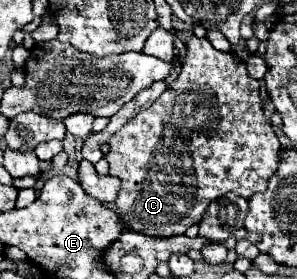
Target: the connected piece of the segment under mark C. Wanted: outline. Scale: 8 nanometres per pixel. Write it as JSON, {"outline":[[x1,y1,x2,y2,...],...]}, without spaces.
{"outline":[[190,37,186,41,184,65,182,65,182,73,178,75,178,79,150,107,140,111,122,129,118,129,110,137,108,145,110,145,110,151,104,155,104,159,110,165,110,175,114,175,122,181,122,189,120,189,120,195,116,199,116,207,120,209,120,217,124,219,126,229,136,231,136,233,144,233,144,235,148,235,148,231,144,227,190,227,190,225,200,223,208,203,212,203,212,199,220,197,220,193,232,191,232,193,236,193,244,199,250,199,254,193,266,191,268,179,272,177,272,171,276,171,276,159,280,159,280,141,278,141,276,133,272,131,272,125,268,123,268,119,264,115,264,107,262,107,262,101,260,101,260,83,256,79,248,77,246,65,242,61,236,61,234,55,230,55,230,53,216,51,206,37,204,39]]}

